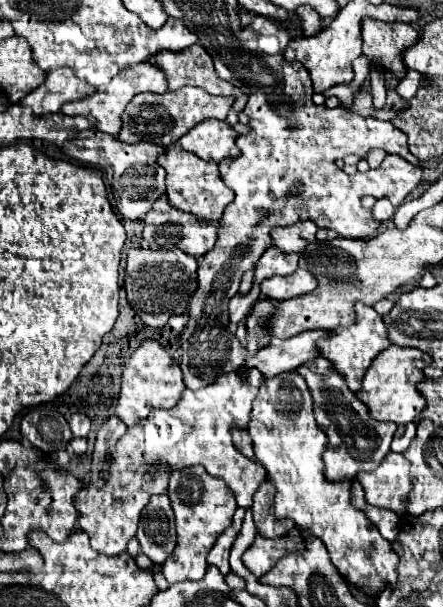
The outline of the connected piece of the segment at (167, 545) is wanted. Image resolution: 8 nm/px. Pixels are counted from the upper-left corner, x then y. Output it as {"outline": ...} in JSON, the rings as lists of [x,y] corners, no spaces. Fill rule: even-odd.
{"outline":[[[165,493],[153,495],[143,509],[137,529],[137,541],[141,545],[141,551],[153,563],[161,565],[171,555],[175,547],[175,517]]]}

